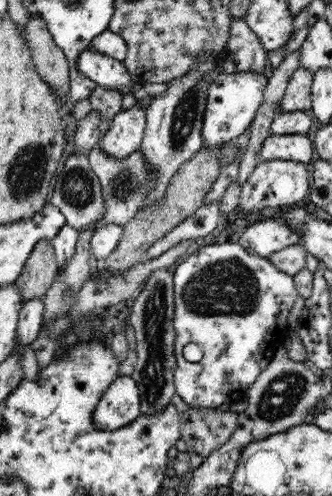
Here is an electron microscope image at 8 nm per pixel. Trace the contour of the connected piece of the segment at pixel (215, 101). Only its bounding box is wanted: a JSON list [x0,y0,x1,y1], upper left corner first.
[202,68,269,146]

